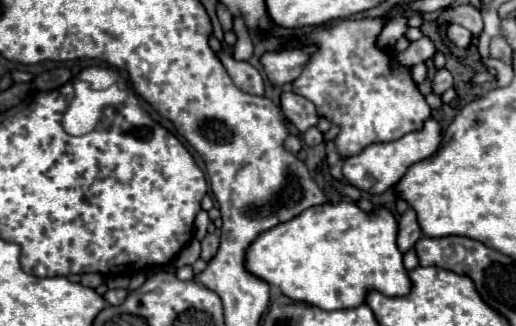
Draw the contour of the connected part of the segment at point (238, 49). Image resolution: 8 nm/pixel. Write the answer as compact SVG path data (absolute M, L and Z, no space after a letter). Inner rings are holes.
M235 18L233 24L235 24L235 36L237 36L237 44L233 48L233 58L235 60L249 60L253 56L253 42L249 38L245 22L241 18Z

